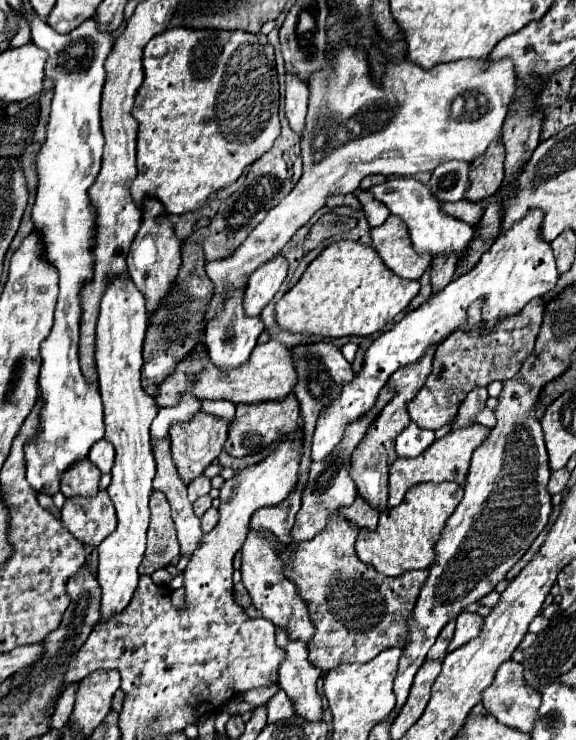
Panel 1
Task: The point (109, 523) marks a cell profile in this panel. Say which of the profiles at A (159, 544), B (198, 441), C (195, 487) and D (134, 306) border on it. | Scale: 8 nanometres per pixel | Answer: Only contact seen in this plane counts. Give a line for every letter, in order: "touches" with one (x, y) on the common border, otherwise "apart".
A: apart
B: apart
C: apart
D: touches (116, 518)

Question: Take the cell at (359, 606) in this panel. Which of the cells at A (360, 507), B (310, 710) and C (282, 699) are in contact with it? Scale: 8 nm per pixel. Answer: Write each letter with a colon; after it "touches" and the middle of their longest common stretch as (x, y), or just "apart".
A: touches (347, 521)
B: touches (311, 662)
C: apart

